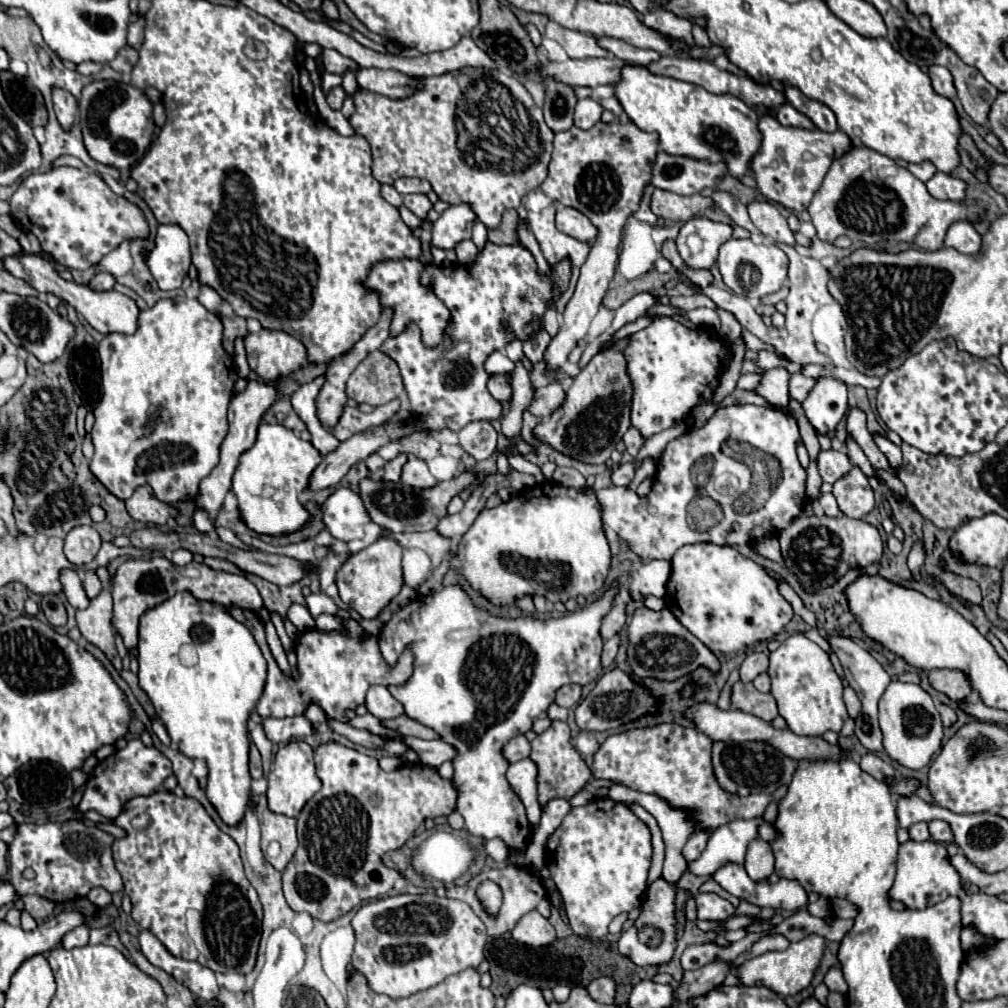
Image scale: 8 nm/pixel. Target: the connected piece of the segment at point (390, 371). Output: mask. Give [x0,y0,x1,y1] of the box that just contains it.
[347,350,403,406]

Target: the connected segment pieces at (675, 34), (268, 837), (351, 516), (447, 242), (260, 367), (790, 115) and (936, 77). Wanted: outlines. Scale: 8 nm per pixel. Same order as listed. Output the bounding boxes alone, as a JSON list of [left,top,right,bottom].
[[643,6,693,46],[257,794,297,870],[321,488,371,542],[433,204,477,248],[243,328,309,382],[775,102,815,128],[929,66,955,98]]

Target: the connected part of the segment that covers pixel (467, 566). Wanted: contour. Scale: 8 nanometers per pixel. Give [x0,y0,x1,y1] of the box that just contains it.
[457,484,611,606]

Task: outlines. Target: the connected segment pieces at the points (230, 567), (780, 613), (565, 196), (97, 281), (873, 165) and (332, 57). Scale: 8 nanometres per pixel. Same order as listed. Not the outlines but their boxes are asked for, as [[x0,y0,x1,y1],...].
[[203,556,241,574],[665,542,793,654],[541,120,659,372],[89,272,115,290],[809,144,987,252],[321,50,359,74]]

